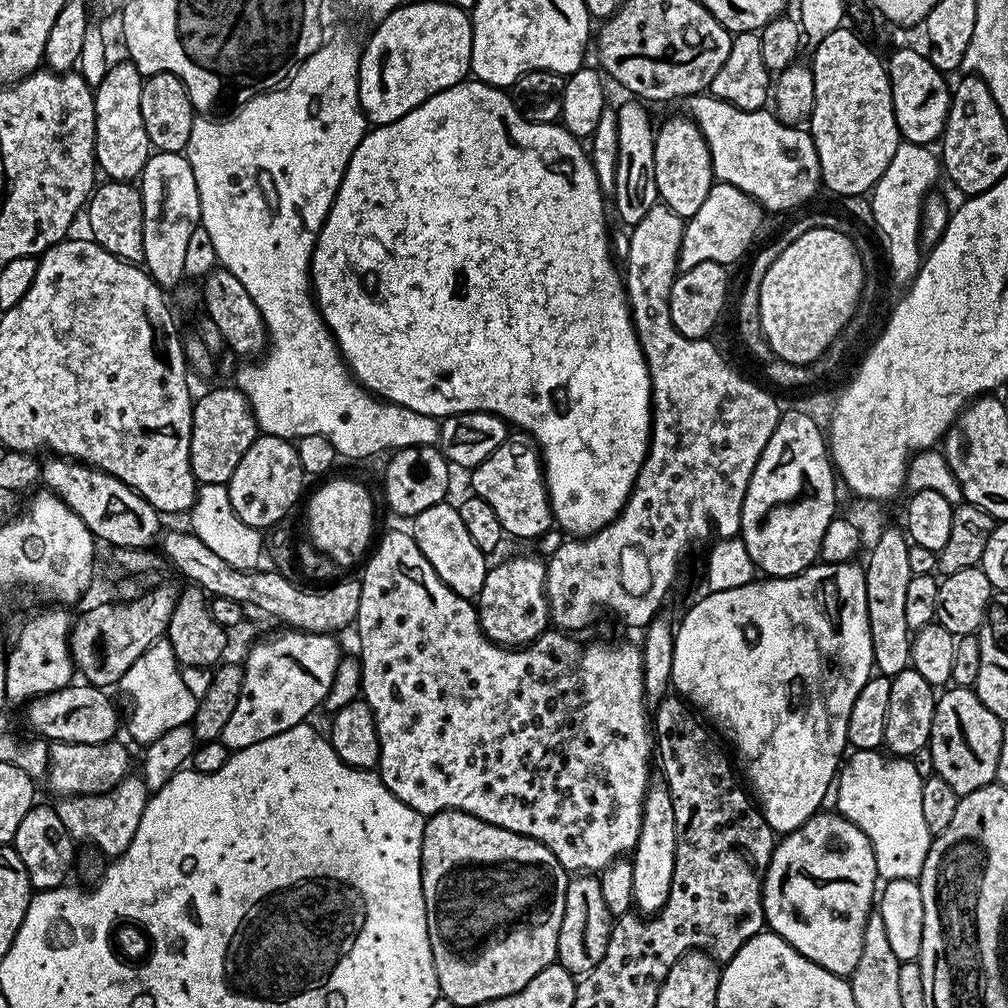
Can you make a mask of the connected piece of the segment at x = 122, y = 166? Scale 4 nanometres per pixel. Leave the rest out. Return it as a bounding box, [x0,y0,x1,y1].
[94,62,150,181]

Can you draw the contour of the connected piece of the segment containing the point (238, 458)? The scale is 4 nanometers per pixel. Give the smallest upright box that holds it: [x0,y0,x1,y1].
[190,388,258,485]

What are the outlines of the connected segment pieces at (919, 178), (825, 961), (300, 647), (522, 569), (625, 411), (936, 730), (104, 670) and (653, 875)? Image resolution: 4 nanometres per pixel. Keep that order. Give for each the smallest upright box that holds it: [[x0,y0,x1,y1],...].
[[870,142,940,287],[764,810,878,978],[219,631,342,750],[476,555,549,648],[310,78,652,538],[927,686,1006,797],[70,584,181,690],[630,780,677,915]]

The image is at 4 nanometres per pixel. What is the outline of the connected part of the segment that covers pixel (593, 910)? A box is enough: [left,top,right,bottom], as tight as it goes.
[556,874,614,974]

